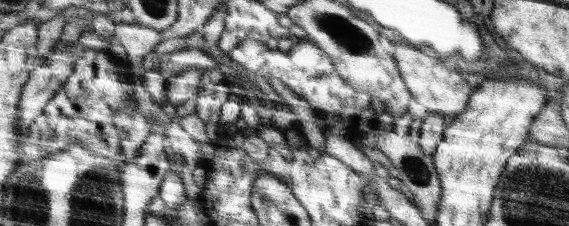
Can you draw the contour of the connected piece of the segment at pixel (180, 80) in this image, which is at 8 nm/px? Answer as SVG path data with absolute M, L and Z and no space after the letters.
M187 69L177 76L171 76L165 81L165 95L167 102L177 107L187 100L198 96L199 83L203 71L198 69Z

